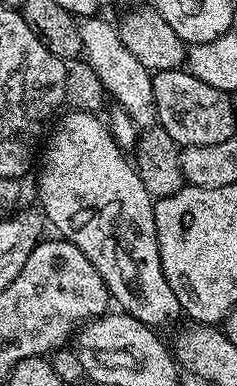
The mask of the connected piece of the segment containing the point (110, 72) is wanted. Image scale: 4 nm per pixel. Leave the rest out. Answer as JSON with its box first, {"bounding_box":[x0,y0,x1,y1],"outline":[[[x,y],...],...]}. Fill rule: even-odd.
{"bounding_box":[79,16,157,129],"outline":[[[100,16],[85,17],[79,23],[79,32],[84,58],[100,78],[107,95],[119,103],[117,105],[121,111],[128,114],[131,123],[137,125],[137,129],[153,127],[157,123],[155,96],[152,90],[153,75],[129,53],[123,40],[119,38],[117,27],[112,22],[110,24],[100,19]]]}

